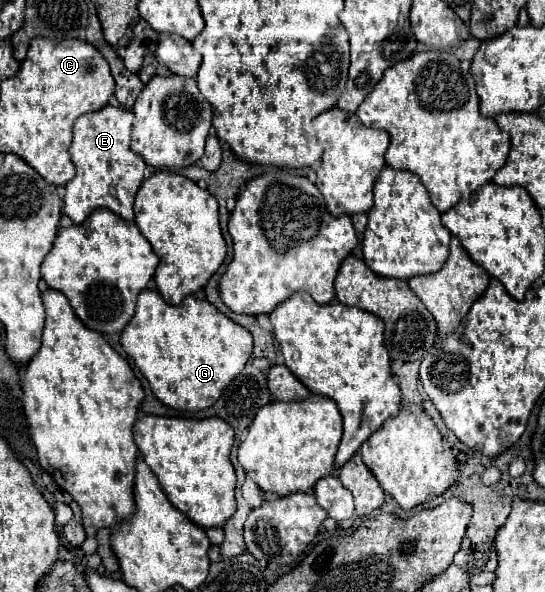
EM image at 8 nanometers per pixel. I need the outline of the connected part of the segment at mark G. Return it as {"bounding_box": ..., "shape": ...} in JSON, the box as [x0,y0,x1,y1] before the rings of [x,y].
{"bounding_box":[120,290,252,412],"shape":[[[142,290],[138,294],[136,312],[128,322],[128,326],[122,330],[120,344],[126,356],[130,356],[132,362],[138,366],[138,370],[146,376],[154,396],[160,402],[176,410],[194,412],[212,406],[220,398],[222,390],[230,384],[230,380],[242,372],[252,352],[252,334],[246,328],[232,322],[222,312],[218,312],[208,300],[186,296],[182,304],[172,306],[166,304],[156,290]]]}

